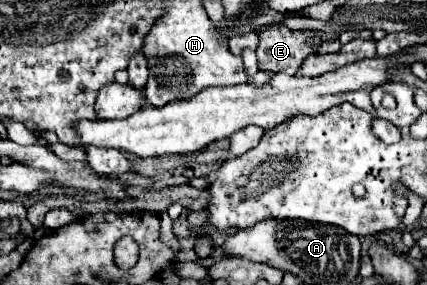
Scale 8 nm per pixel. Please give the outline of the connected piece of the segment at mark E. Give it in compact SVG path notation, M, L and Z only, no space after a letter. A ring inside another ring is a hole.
M269 28L259 32L259 68L285 74L297 72L303 60L317 52L307 46L309 36L313 36L313 32L293 32L289 28Z

